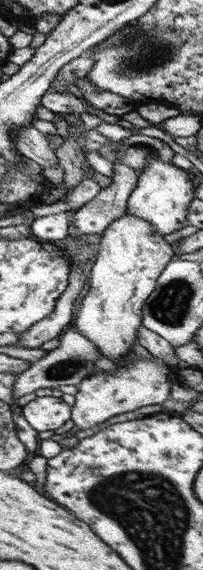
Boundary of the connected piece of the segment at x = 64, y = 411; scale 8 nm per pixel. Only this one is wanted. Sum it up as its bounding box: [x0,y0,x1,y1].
[20,396,70,433]

